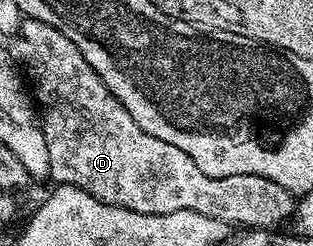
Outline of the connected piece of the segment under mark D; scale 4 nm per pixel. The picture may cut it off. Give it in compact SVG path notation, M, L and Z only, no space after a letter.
M23 19L16 33L16 40L18 40L19 52L17 55L20 57L25 79L32 89L32 96L36 101L37 111L40 113L44 142L48 142L49 179L54 180L55 185L71 184L100 198L105 204L115 204L121 208L136 210L140 214L172 214L176 210L196 210L198 214L208 214L208 218L223 220L231 226L244 224L242 226L248 230L274 230L279 227L278 223L281 220L289 221L293 217L296 211L296 196L295 193L284 190L284 186L276 186L276 182L256 174L232 174L228 178L208 178L208 174L204 174L204 170L200 170L200 166L196 166L196 162L192 162L192 158L188 158L188 154L184 154L184 150L172 146L172 142L160 142L160 138L154 138L152 134L148 134L148 130L142 130L136 124L136 118L132 118L132 114L128 114L128 110L124 110L122 103L108 90L108 86L100 78L100 74L96 74L96 70L92 70L92 66L88 66L88 62L84 62L84 54L80 54L80 50L76 50L76 42L72 42L72 38L60 34L60 30L56 30L56 26L40 20Z

